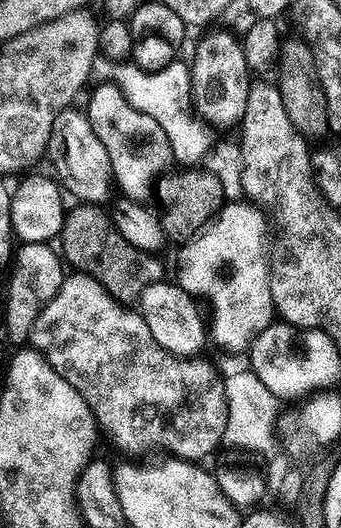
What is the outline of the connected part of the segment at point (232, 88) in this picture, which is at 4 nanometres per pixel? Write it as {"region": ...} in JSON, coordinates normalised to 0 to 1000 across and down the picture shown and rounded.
{"region":[[[651,55],[604,68],[569,97],[569,116],[554,121],[560,184],[578,223],[619,242],[695,242],[727,199],[739,136],[718,116],[718,97],[701,68]]]}

